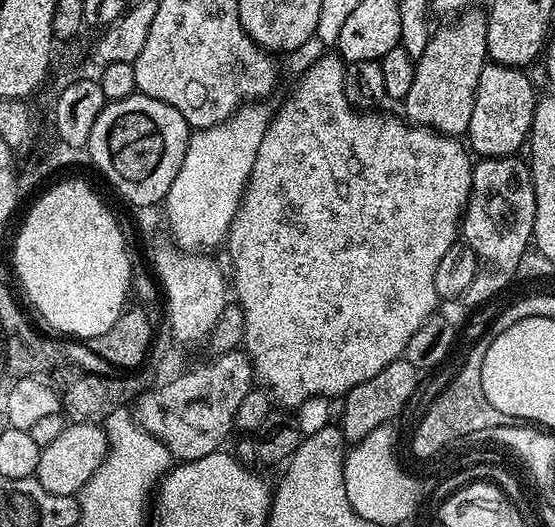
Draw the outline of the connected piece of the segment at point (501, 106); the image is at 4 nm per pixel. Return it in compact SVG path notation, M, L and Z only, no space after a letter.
M491 62L485 64L478 78L474 114L470 114L470 126L466 133L467 143L477 157L511 156L519 153L523 144L525 147L532 130L538 99L538 93L528 74L523 68L511 68Z

